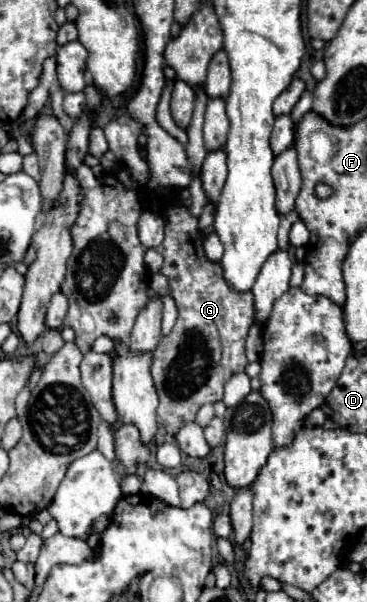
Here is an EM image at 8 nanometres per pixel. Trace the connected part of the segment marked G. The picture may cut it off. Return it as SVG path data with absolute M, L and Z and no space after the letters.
M175 203L165 209L163 217L165 217L165 239L157 247L157 251L165 257L161 273L169 281L169 295L175 299L179 317L171 329L171 333L161 337L159 347L153 353L151 377L155 383L157 397L159 397L159 407L157 407L159 421L163 423L163 427L169 435L177 435L185 423L195 419L201 405L221 401L223 385L231 379L231 375L243 373L243 369L247 367L245 337L247 337L249 327L253 325L253 295L249 291L247 293L231 291L227 281L223 279L221 265L213 263L205 257L205 253L203 253L203 237L205 235L199 229L199 219L191 215L189 205Z

